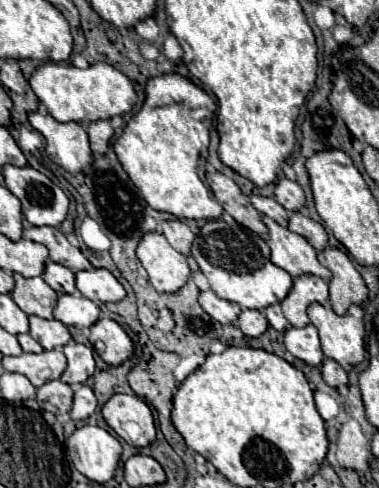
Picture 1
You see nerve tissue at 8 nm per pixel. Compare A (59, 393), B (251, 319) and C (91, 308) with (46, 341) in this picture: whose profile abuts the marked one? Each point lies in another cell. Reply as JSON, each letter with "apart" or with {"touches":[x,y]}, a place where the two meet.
{"A":"apart","B":"apart","C":{"touches":[60,322]}}

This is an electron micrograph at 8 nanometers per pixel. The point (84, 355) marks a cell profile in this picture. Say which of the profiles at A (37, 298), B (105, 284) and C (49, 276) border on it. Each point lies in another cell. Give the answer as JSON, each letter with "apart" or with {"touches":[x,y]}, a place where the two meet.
{"A":"apart","B":"apart","C":"apart"}

